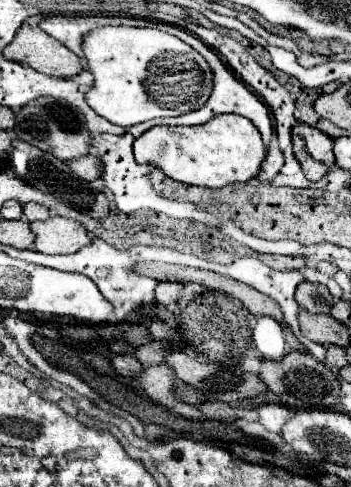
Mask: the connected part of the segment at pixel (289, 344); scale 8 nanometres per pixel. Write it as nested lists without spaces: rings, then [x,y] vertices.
[[[284,328],[284,340],[286,340],[286,348],[284,352],[292,352],[292,350],[298,350],[298,352],[304,352],[308,354],[308,350],[304,348],[304,344],[300,344],[300,340],[296,340],[296,336],[292,336],[286,328]]]

